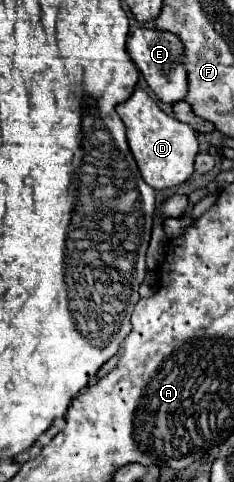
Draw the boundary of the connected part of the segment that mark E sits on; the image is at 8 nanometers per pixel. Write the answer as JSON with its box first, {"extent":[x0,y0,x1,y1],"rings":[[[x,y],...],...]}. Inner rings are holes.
{"extent":[128,28,188,104],"rings":[[[138,28],[128,40],[128,54],[144,76],[144,80],[148,82],[148,86],[152,88],[152,92],[158,96],[158,100],[168,104],[184,100],[188,92],[188,74],[182,62],[184,44],[180,38],[176,38],[176,34],[162,32],[156,28]]]}

